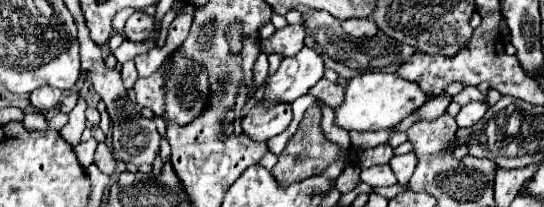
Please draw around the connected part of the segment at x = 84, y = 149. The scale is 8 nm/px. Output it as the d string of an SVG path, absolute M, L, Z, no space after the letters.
M91 137L88 141L80 142L74 147L74 152L78 162L84 167L84 170L87 170L87 168L94 162L94 153L97 144L96 140Z

